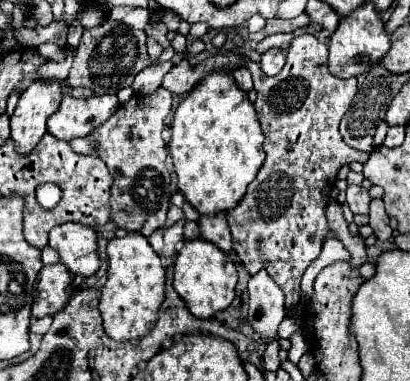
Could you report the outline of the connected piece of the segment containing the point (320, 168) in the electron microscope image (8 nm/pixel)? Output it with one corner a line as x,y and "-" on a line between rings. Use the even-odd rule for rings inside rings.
299,35
291,41
291,47
287,51
287,63
285,63
283,71
275,77
265,77
265,73
261,73
261,69
255,61
245,59
233,51
227,51
227,53
215,53
195,67
189,65
187,59
183,59
179,65
171,67
171,71
163,77
161,85
175,95
185,95
193,89
193,85
197,85
201,79
205,79
211,71
215,71
219,67
233,69
233,67
241,67
241,65
249,65
251,75
253,75
253,83
255,83
255,91
257,91
257,101
253,105
255,105
255,111
259,115
259,121
261,121
261,127
265,133
263,149
267,153
267,159
261,165
255,181
249,185
245,199
231,211
229,229
233,235
233,249
239,255
239,259
245,265
249,275
255,275
259,271
259,267
263,267
269,273
269,277
285,293
285,309
293,309
301,301
301,277
303,277
305,269
319,257
323,241
329,233
325,205
327,205
327,199
331,197
331,191
335,187
339,169
347,163
355,163
355,161
367,163
367,159
369,159
369,153
349,147
343,141
343,137
339,135
341,117
345,115
345,111
349,109
349,105
357,93
357,79
355,77
339,79
339,77
331,75
327,69
327,45
317,41
313,35

